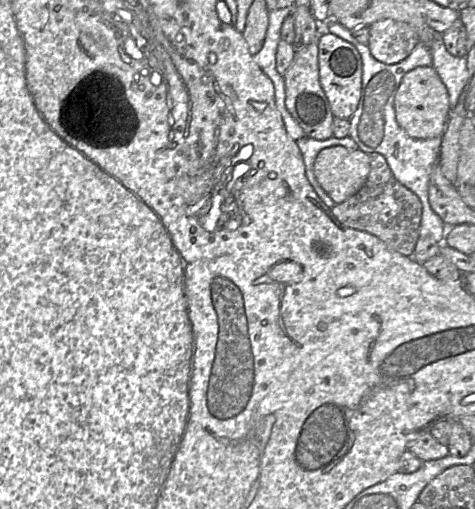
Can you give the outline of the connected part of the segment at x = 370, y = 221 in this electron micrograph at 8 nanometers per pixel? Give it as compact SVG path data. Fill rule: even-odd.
M374 152L368 155L370 172L362 188L344 202L335 204L330 209L343 225L373 234L390 249L406 257L412 257L419 239L422 204L411 190L395 179L381 154Z

